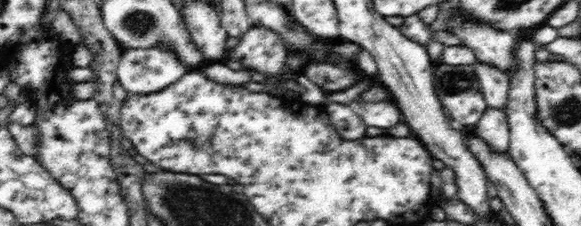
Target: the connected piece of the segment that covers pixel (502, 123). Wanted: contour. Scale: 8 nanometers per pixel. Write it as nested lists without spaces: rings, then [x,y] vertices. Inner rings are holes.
[[[486,108],[482,117],[471,127],[471,131],[482,138],[494,152],[509,151],[510,128],[505,110]]]

